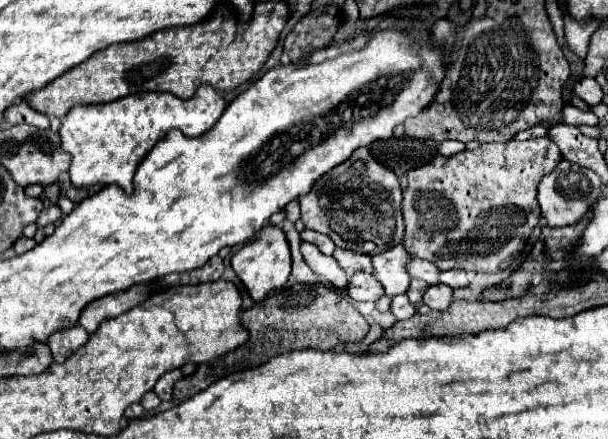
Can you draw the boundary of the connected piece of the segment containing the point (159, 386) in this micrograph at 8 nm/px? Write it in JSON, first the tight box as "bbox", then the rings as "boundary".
{"bbox":[154,369,184,401],"boundary":[[[174,369],[174,371],[168,371],[168,373],[164,373],[158,381],[156,381],[156,385],[154,385],[154,393],[162,399],[162,401],[170,401],[172,399],[172,387],[174,387],[174,383],[178,381],[178,379],[182,379],[184,375],[182,375],[182,371],[180,369]]]}

